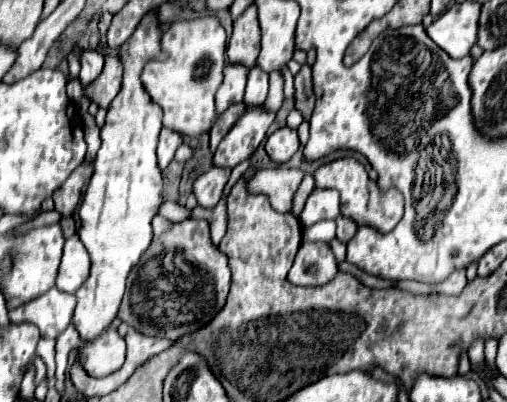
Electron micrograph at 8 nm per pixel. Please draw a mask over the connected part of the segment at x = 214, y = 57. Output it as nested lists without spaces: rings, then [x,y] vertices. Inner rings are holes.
[[[216,16],[176,20],[162,38],[164,60],[150,60],[142,72],[142,84],[164,110],[164,126],[188,138],[208,134],[216,118],[214,94],[222,82],[226,60],[226,30]]]

